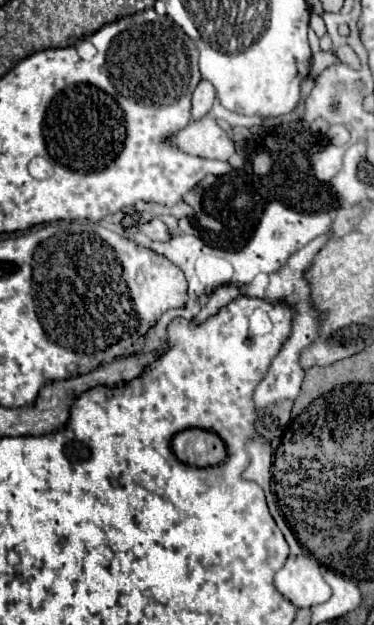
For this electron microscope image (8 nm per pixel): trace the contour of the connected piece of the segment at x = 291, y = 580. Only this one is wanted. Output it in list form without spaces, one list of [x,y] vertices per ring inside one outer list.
[[[290,556],[274,576],[276,590],[298,608],[312,608],[332,596],[320,574],[320,564],[308,556]]]

